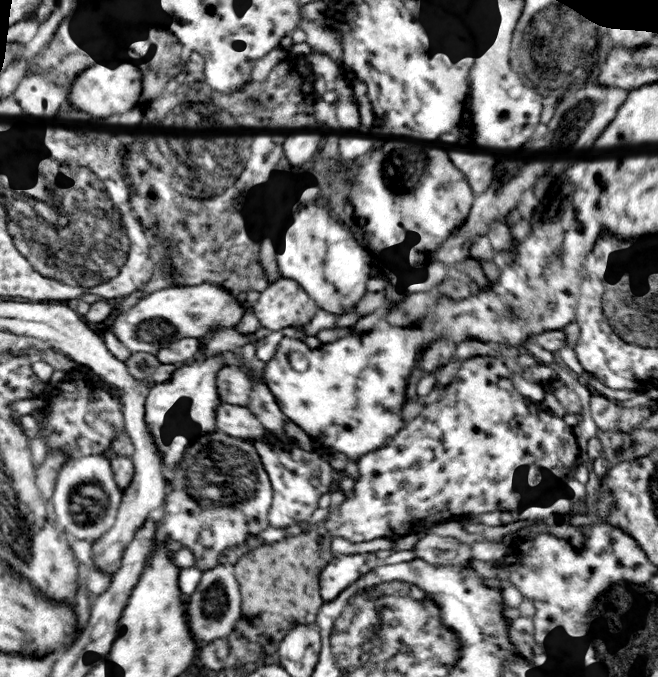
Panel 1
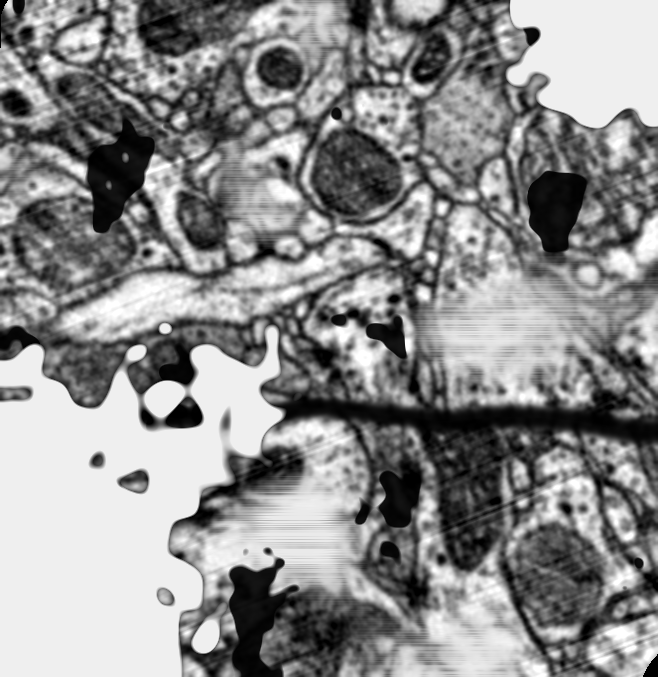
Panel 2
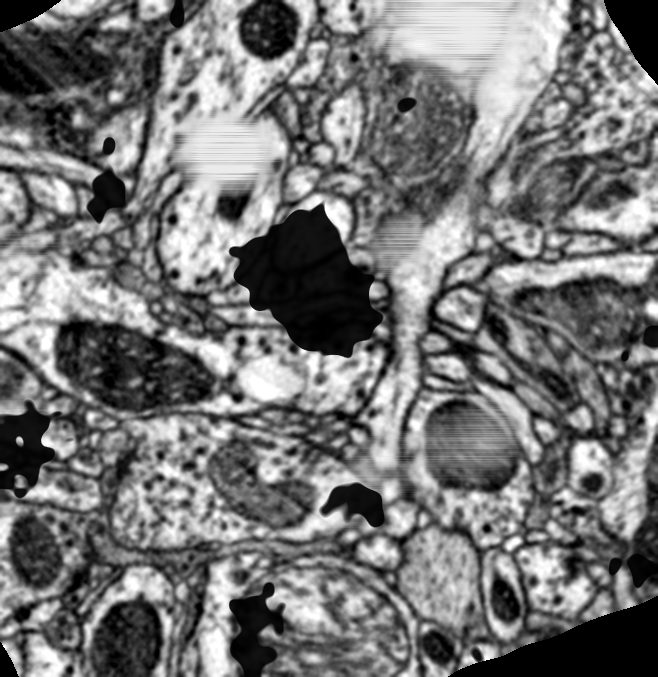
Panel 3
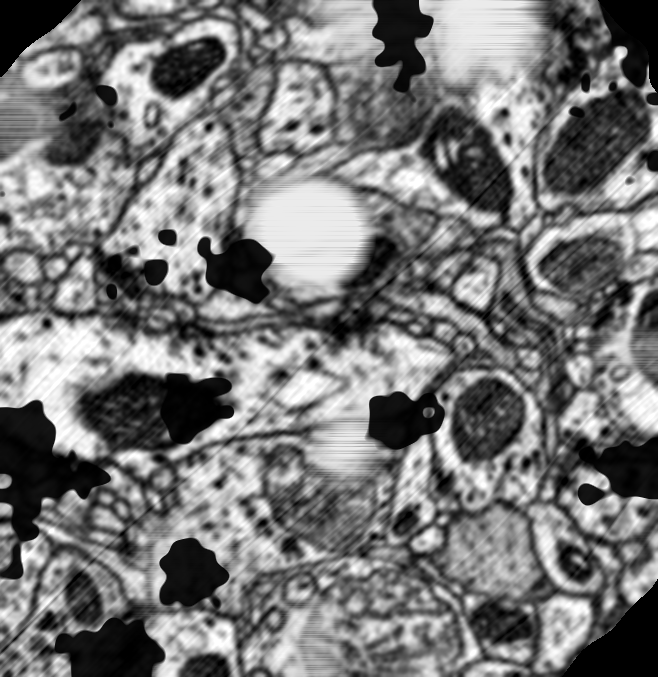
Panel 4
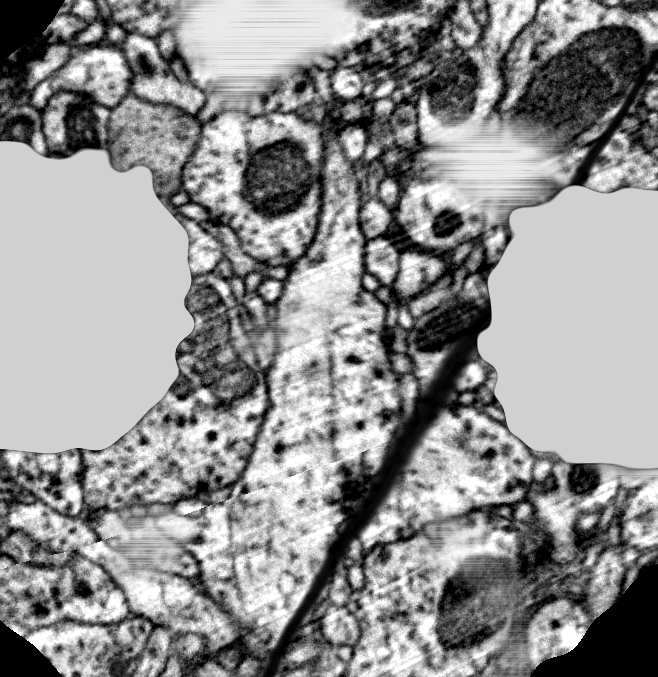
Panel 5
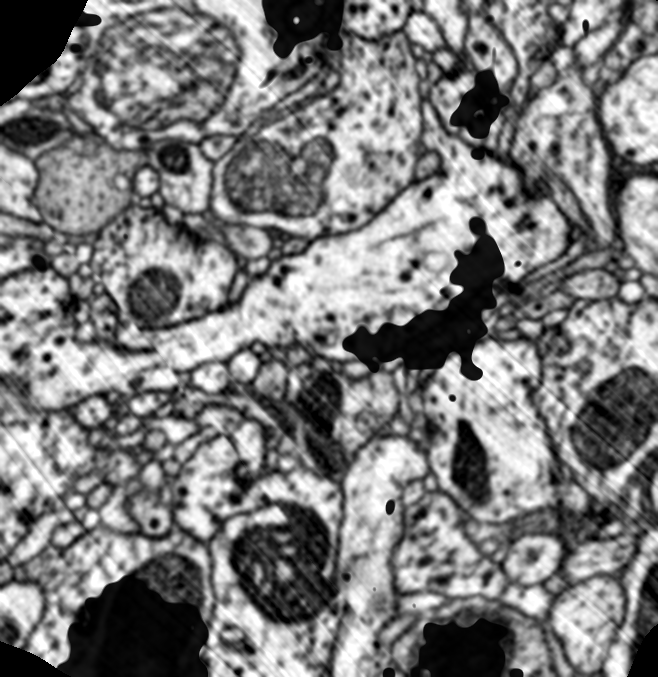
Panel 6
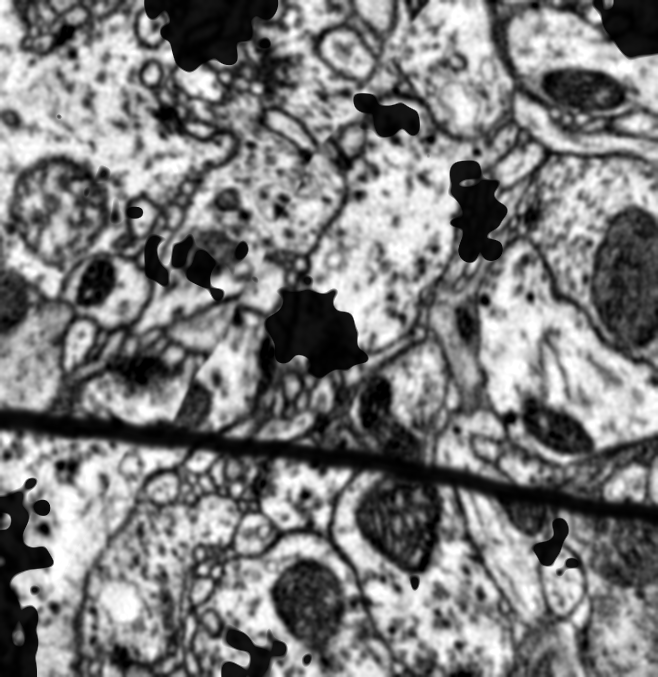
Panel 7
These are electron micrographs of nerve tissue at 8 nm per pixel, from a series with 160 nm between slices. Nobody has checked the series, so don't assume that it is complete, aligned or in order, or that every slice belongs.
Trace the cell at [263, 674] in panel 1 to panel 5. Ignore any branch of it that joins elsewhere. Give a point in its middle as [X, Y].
[102, 74]

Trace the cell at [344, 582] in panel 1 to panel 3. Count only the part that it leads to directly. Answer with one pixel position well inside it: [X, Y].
[378, 552]

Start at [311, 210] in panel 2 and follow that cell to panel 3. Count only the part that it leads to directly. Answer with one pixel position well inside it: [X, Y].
[451, 367]

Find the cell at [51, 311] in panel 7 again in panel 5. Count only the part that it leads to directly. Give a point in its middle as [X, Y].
[151, 145]

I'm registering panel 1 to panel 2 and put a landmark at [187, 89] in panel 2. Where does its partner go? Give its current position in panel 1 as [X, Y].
[40, 408]

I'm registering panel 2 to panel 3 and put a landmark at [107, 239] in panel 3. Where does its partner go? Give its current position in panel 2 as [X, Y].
[379, 577]

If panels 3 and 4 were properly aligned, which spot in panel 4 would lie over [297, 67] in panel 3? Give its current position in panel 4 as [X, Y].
[220, 103]

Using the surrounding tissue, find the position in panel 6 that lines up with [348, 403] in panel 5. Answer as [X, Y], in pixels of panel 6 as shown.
[365, 303]

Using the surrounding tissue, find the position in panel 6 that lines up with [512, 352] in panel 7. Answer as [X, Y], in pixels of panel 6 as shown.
[473, 426]

